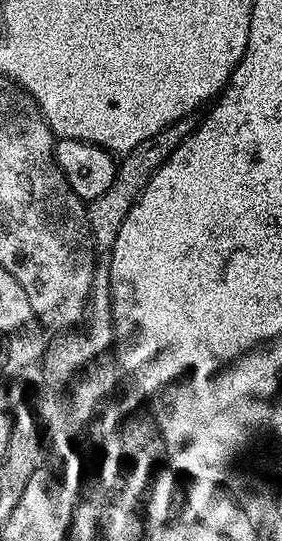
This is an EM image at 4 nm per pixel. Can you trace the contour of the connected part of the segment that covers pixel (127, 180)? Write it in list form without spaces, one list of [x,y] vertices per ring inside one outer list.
[[[186,118],[179,119],[176,123],[164,125],[164,128],[157,135],[152,135],[149,139],[134,144],[129,149],[128,156],[117,162],[116,176],[110,189],[106,189],[106,193],[102,193],[97,199],[91,200],[86,207],[86,222],[90,238],[97,248],[112,248],[118,229],[122,229],[122,221],[126,221],[126,213],[130,213],[133,203],[146,189],[150,177],[154,177],[154,173],[170,157],[170,153],[174,153],[174,149],[178,149],[180,142],[192,134],[194,130],[194,123],[192,122],[191,118]]]

